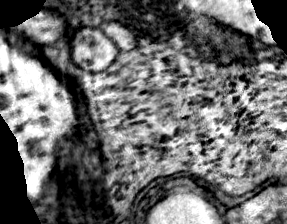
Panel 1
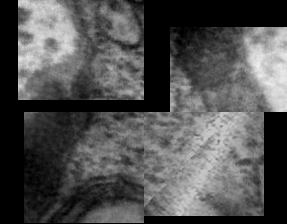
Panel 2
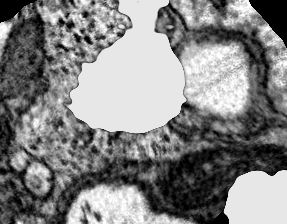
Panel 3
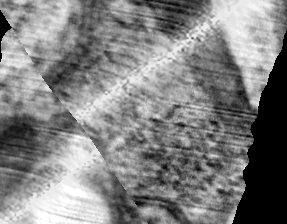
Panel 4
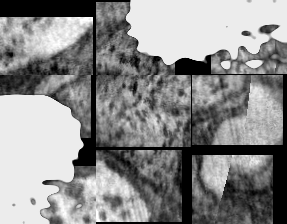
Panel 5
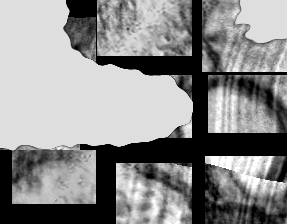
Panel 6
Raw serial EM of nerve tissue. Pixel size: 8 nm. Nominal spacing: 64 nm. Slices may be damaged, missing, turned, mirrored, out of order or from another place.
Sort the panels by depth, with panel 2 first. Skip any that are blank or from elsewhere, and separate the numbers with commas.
2, 1, 3, 4, 5, 6

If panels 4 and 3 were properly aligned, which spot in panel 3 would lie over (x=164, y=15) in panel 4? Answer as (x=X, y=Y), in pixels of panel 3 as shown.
(x=1, y=141)

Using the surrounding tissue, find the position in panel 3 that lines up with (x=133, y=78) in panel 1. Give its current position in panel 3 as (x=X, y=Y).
(x=60, y=148)

